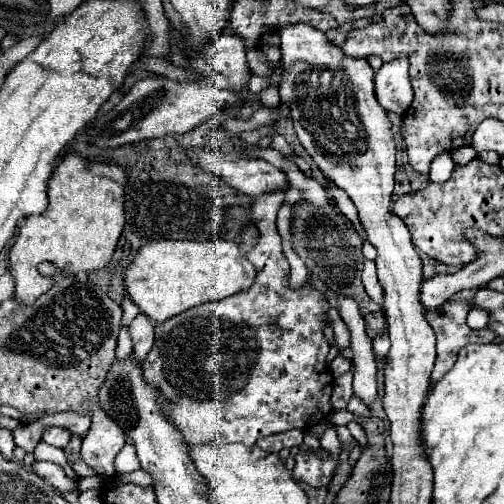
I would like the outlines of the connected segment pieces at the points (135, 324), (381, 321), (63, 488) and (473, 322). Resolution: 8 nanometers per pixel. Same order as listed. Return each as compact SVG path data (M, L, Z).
M139 314L131 324L129 324L129 336L133 342L133 356L137 360L137 364L143 364L143 360L147 358L155 334L153 334L153 324L145 314Z
M383 312L365 314L365 318L367 318L367 336L369 338L377 338L379 334L385 332L385 316L383 316Z
M35 462L31 466L31 470L35 474L39 474L47 484L51 484L63 496L69 494L69 492L73 492L73 490L77 490L77 486L79 486L79 480L67 478L65 472L63 472L63 468L57 466L57 464L53 464L53 462Z
M473 306L471 312L469 312L467 322L469 322L469 326L475 328L475 330L485 328L487 322L489 322L489 314L487 314L487 310L483 310L483 308L475 308L475 306Z

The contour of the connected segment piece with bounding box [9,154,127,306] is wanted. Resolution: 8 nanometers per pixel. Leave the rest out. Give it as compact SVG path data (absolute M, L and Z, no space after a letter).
M67 154L53 170L47 182L49 204L43 214L25 218L15 244L9 250L9 270L15 280L15 300L31 306L41 294L51 288L51 280L41 276L37 264L51 262L65 274L93 272L111 260L117 240L125 226L123 182L125 168L81 160L77 154Z

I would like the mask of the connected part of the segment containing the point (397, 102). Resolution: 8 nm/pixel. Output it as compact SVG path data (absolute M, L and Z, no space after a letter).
M401 54L399 58L381 66L381 70L375 74L375 94L385 110L391 110L399 116L407 112L413 102L407 54Z

